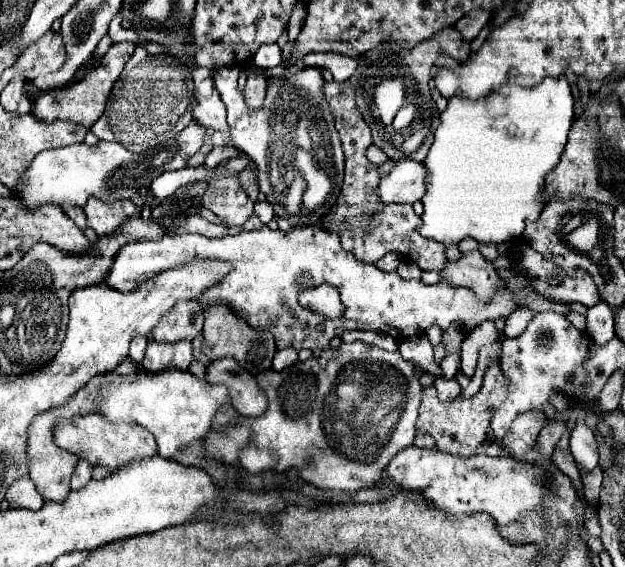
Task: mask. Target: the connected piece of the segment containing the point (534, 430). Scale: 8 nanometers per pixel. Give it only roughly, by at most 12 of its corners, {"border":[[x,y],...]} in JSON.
{"border":[[520,414],[502,440],[510,454],[530,450],[546,416]]}

